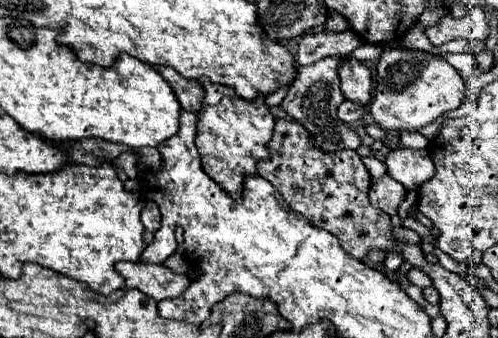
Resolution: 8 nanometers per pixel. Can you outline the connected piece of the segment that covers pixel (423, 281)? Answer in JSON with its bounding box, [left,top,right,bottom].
[408,267,432,287]

